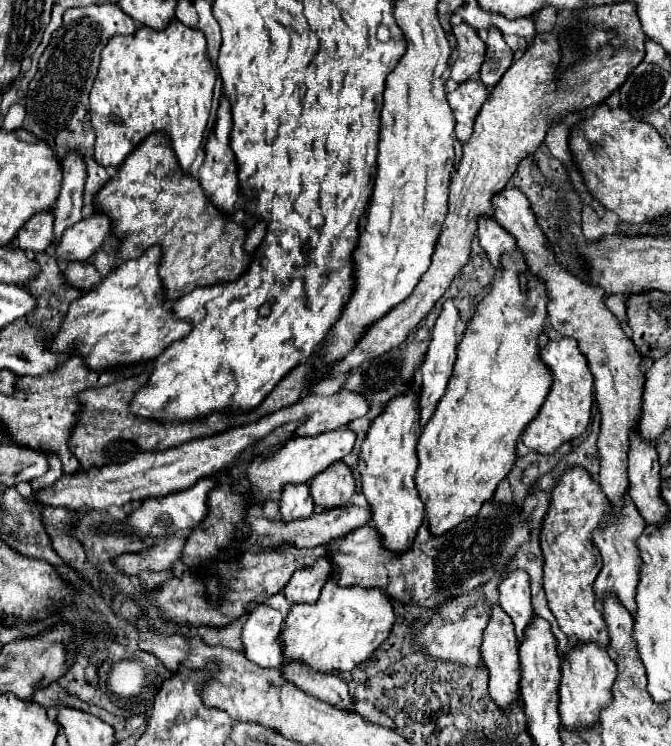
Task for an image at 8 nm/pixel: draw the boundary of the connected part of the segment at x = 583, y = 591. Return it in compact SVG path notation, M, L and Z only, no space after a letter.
M572 466L562 476L558 476L558 482L552 488L552 504L548 506L548 512L540 528L540 548L544 556L544 590L546 590L548 606L556 616L560 630L570 638L570 642L596 642L596 644L600 642L600 646L608 646L606 624L602 612L596 608L594 590L592 590L598 572L602 570L600 552L592 544L592 532L602 522L606 512L610 512L610 502L602 492L600 484L596 484L592 476L586 472L586 468Z

